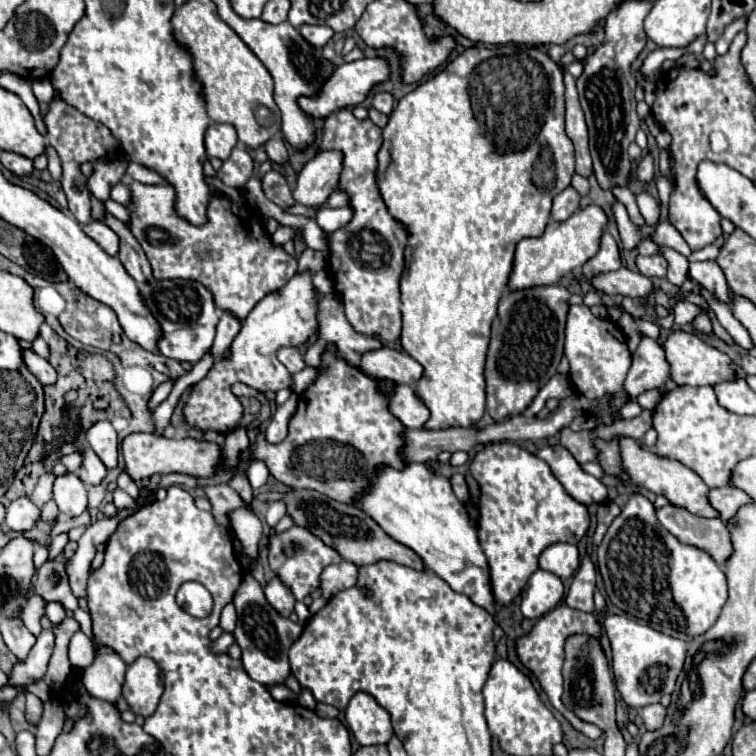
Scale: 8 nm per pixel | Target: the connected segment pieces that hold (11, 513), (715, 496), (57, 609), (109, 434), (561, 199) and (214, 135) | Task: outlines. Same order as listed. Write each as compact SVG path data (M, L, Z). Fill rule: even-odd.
M21 497L21 499L15 499L7 507L7 519L5 519L5 523L9 525L9 529L23 533L23 531L33 529L33 525L39 519L41 519L41 509L29 497Z
M735 487L711 489L711 491L709 491L709 501L711 501L711 505L721 513L721 519L723 519L723 521L733 519L735 513L739 511L739 507L753 503L753 499L747 497L747 493L743 493L741 489L735 489Z
M51 601L51 603L47 605L47 609L45 609L45 617L51 621L53 627L57 627L57 625L65 619L65 607L63 607L61 603Z
M99 421L95 423L87 433L87 443L91 449L97 453L97 457L103 461L107 469L117 467L117 457L119 457L119 445L117 445L117 431L109 421Z
M573 187L563 189L559 195L555 195L553 199L553 209L551 209L551 219L553 221L565 221L567 217L571 217L577 209L579 209L579 193Z
M211 123L205 133L205 149L209 157L227 159L231 149L237 145L237 131L233 125L227 123Z

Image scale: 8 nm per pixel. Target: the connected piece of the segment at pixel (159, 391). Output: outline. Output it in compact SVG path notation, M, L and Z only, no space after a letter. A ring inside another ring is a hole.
M167 381L167 383L163 383L163 385L159 385L159 387L155 389L155 393L153 393L151 401L149 401L149 409L151 409L151 411L155 411L157 405L159 405L163 399L167 399L167 395L171 393L171 387L173 387L173 381Z

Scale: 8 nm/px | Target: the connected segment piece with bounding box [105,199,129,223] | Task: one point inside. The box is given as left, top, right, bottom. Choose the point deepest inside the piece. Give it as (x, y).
(115, 209)

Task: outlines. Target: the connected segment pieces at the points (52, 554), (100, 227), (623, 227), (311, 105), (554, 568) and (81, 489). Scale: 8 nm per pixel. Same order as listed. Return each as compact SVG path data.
M61 533L61 535L57 535L53 541L51 541L51 547L49 547L49 557L47 557L47 561L53 561L61 551L63 551L63 547L67 545L67 533Z
M91 221L83 229L95 243L99 243L109 255L117 255L119 251L119 237L103 223L103 221Z
M615 203L613 205L613 213L615 213L615 219L617 219L617 225L619 225L619 235L621 235L621 241L623 241L623 247L625 249L637 249L637 245L645 239L651 239L651 235L655 233L657 225L635 225L631 223L629 215L627 215L627 209L623 203Z
M363 57L351 63L343 63L341 67L335 69L335 73L329 77L329 81L323 85L323 89L319 91L317 97L301 97L299 105L301 109L311 115L311 117L327 117L329 113L337 111L337 109L345 109L345 107L353 107L365 101L365 97L369 95L369 91L379 85L385 83L389 79L389 63L383 57Z
M571 543L549 545L539 557L539 567L543 571L549 571L549 573L561 577L561 579L573 577L573 573L577 571L579 563L581 563L579 551Z
M73 473L55 479L53 495L59 511L67 517L77 517L87 509L87 489Z

